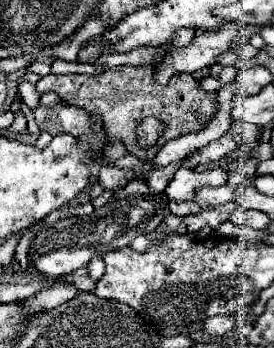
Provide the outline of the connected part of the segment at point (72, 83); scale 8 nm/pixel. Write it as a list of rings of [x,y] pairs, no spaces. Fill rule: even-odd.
[[[123,66],[123,68],[111,68],[105,70],[99,76],[83,76],[83,74],[71,74],[71,76],[43,76],[37,82],[37,92],[57,92],[65,104],[79,106],[87,110],[95,122],[101,124],[103,132],[109,138],[117,138],[125,144],[127,152],[141,158],[151,160],[159,152],[161,146],[165,146],[169,140],[179,138],[183,134],[199,132],[207,122],[215,116],[219,104],[217,104],[217,92],[203,92],[199,88],[199,82],[191,74],[175,74],[167,86],[159,86],[153,78],[155,66]],[[145,116],[155,116],[167,124],[165,134],[159,138],[159,142],[153,148],[143,150],[137,144],[135,128]]]

